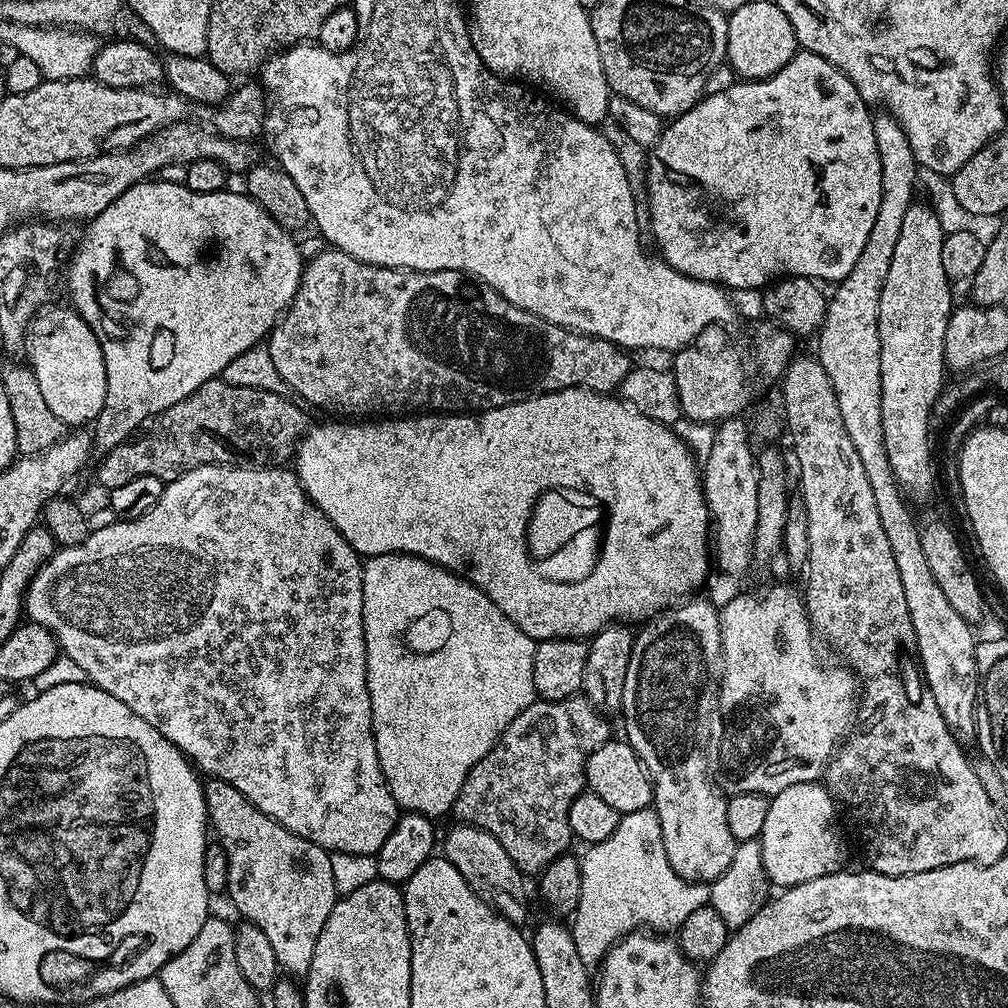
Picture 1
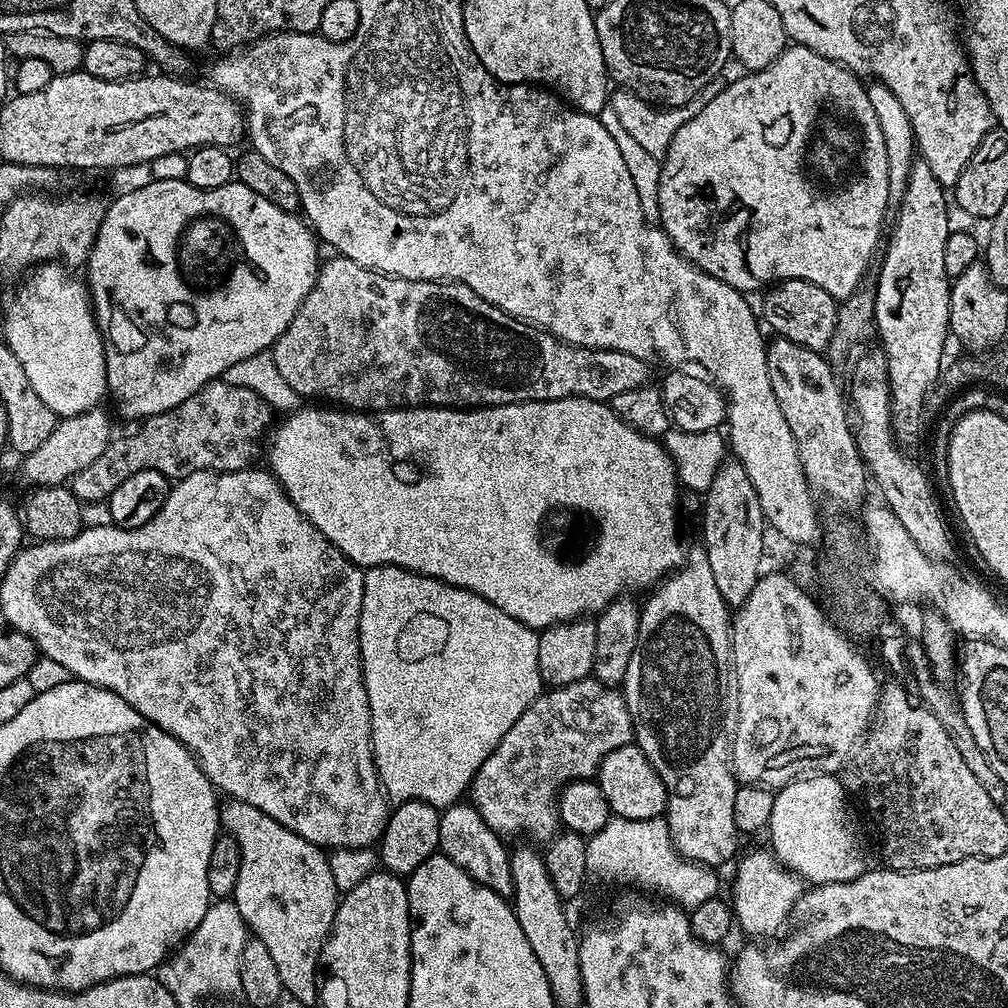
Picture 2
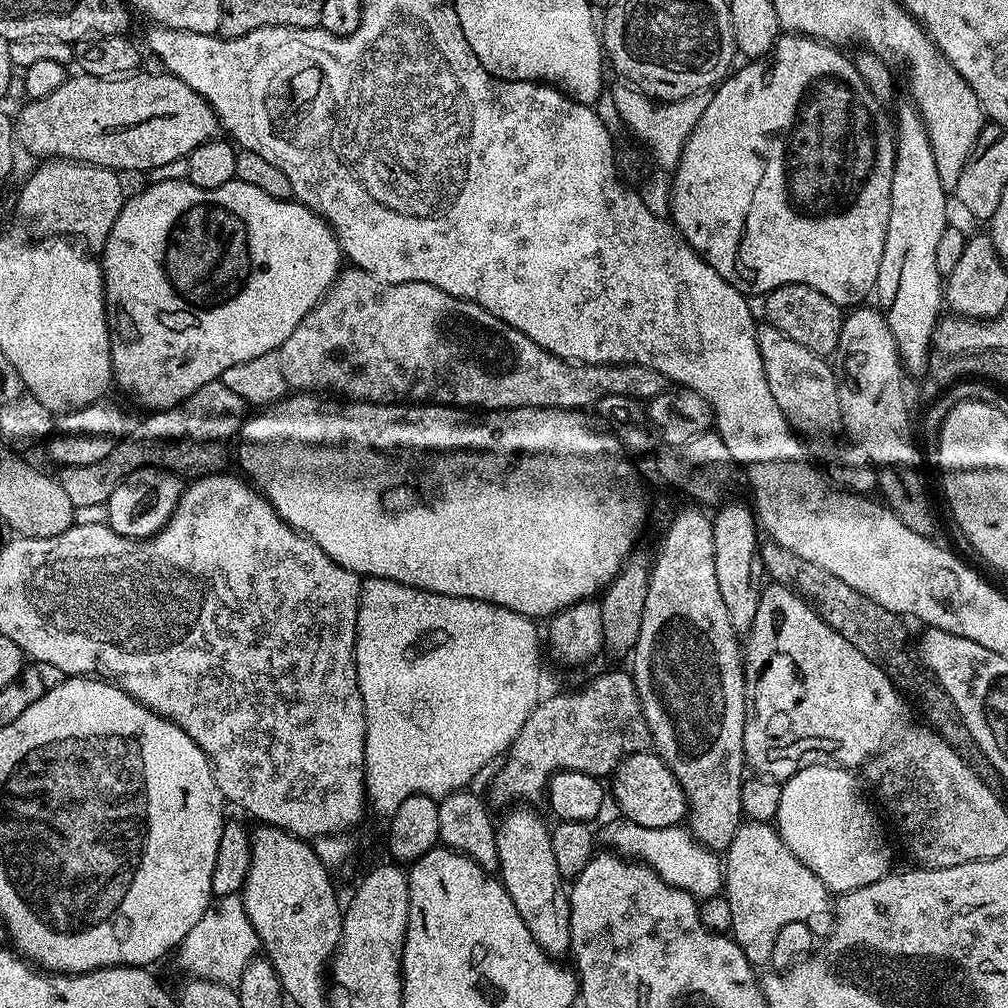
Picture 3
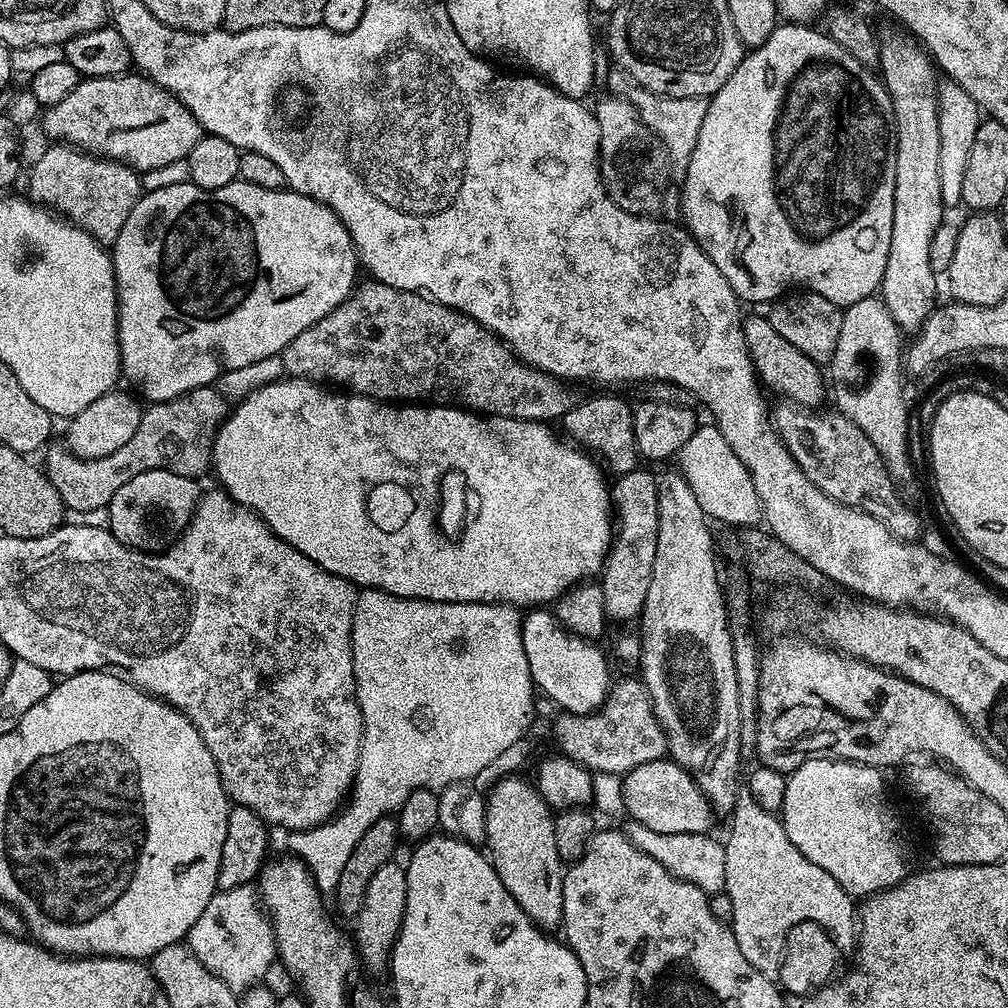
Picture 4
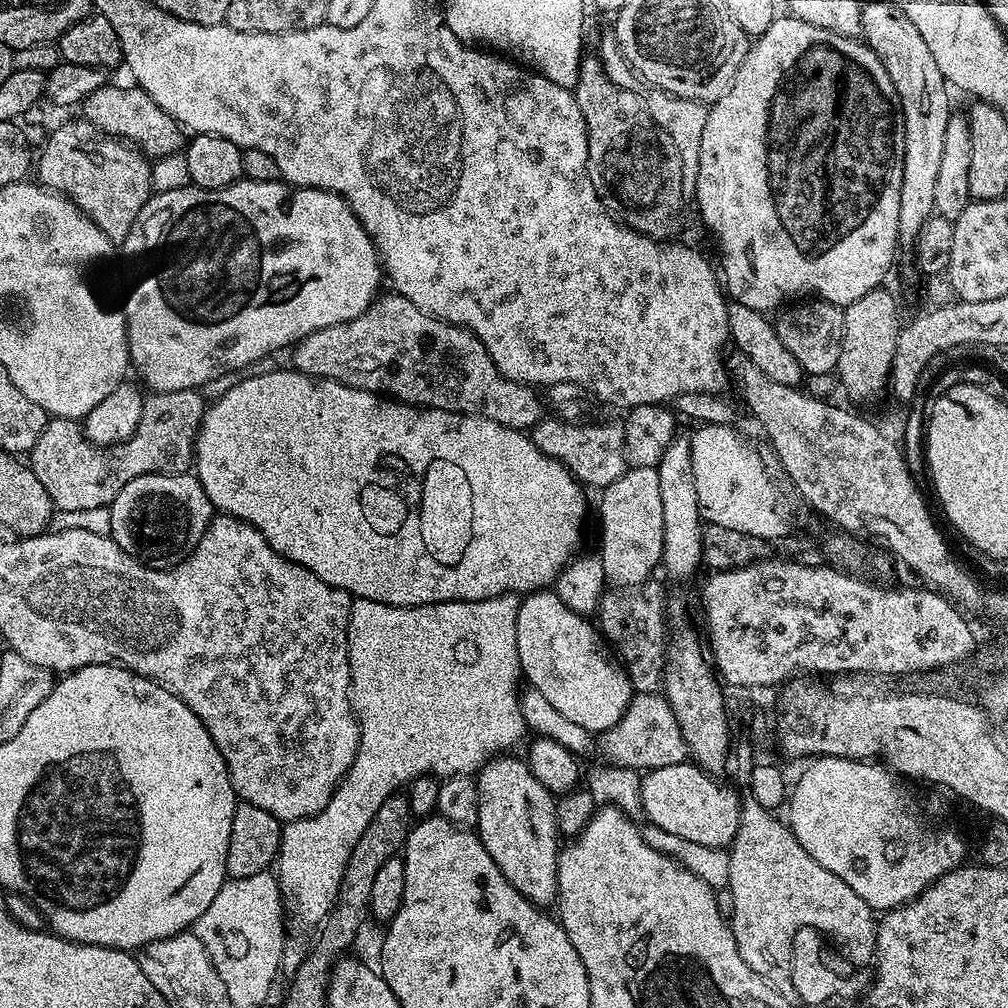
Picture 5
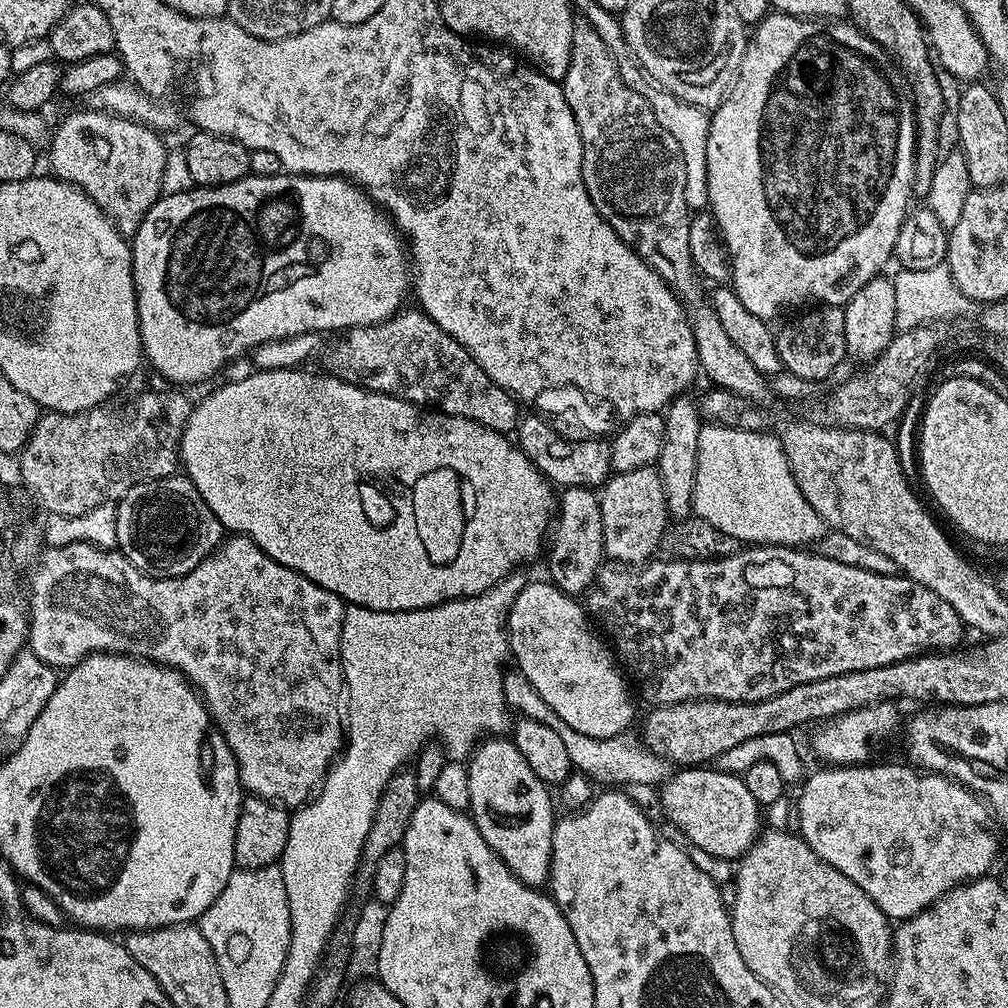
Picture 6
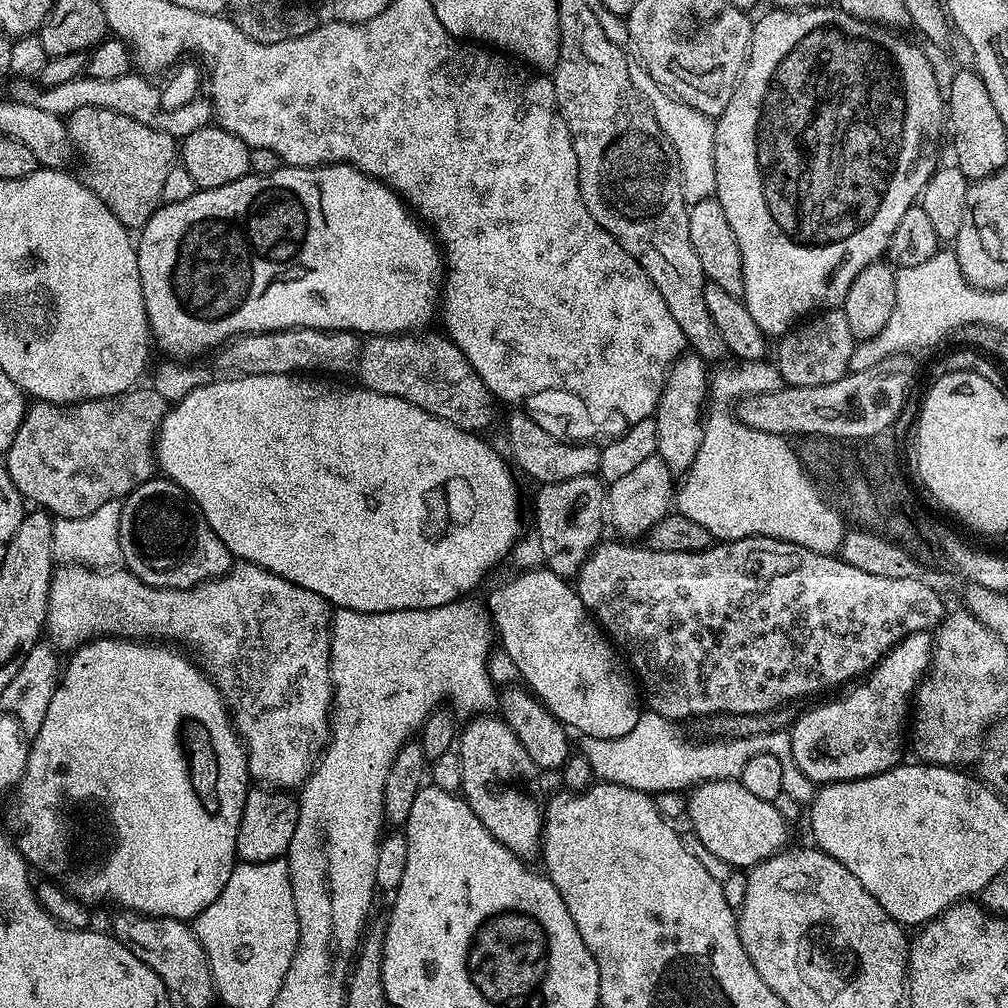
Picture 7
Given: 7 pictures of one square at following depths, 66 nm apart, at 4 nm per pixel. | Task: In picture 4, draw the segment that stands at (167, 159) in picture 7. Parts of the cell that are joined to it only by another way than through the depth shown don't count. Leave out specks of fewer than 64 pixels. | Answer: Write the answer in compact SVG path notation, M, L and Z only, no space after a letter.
M63 142L48 147L52 148L46 149L37 158L28 176L27 195L35 203L63 214L100 244L111 246L118 234L122 234L126 218L130 218L134 206L140 201L141 173L119 160L105 160Z

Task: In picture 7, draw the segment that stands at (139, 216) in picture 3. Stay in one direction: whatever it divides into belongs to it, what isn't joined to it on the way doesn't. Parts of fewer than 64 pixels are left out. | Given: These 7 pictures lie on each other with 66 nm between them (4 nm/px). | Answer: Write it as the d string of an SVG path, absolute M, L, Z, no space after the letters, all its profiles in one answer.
M321 164L318 168L283 166L272 174L266 174L265 176L249 174L238 178L234 182L230 182L226 186L199 189L192 193L190 198L185 198L180 202L174 202L173 204L161 203L160 207L156 209L155 214L144 223L143 228L139 229L136 257L138 258L138 274L142 278L142 298L146 302L146 314L148 315L148 327L151 339L154 341L155 347L157 344L165 352L165 357L175 358L180 362L191 361L191 356L200 356L203 352L210 351L209 353L211 353L213 350L227 344L228 341L234 339L236 336L244 335L245 332L277 332L278 330L286 330L287 328L326 328L329 332L354 332L357 334L371 334L372 336L412 334L420 330L416 328L426 327L435 316L437 319L438 305L442 300L442 285L446 279L446 260L442 255L442 249L435 235L417 219L412 209L387 184L380 183L373 176L368 176L362 170L358 170L349 164Z

